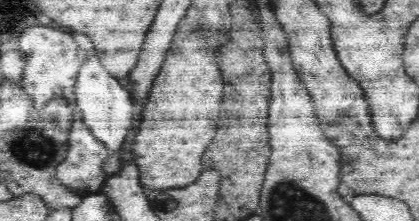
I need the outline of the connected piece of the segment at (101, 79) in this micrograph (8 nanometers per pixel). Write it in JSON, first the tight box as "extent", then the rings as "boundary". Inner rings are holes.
{"extent":[74,55,134,151],"boundary":[[[95,55],[87,57],[81,66],[74,92],[77,108],[82,113],[87,127],[93,130],[95,137],[98,137],[100,141],[118,151],[128,133],[125,129],[129,129],[133,123],[134,105],[131,92],[127,91],[125,85],[119,83],[114,75],[109,75],[109,72],[105,71],[103,63]]]}

